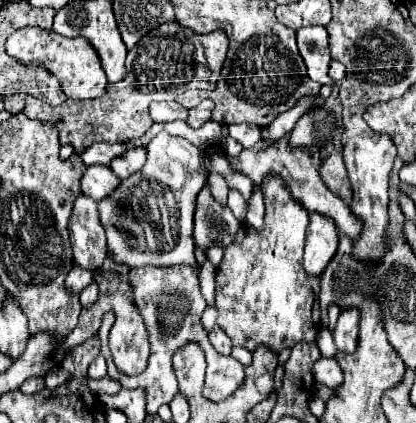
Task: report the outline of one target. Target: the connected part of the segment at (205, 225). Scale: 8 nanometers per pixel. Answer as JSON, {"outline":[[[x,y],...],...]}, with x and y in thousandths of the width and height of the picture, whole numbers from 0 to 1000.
{"outline":[[[493,430],[488,449],[474,463],[469,496],[469,548],[464,567],[483,591],[502,591],[507,577],[531,577],[546,586],[570,567],[570,548],[579,544],[579,525],[570,515],[526,515],[522,482],[507,468],[507,440]]]}

